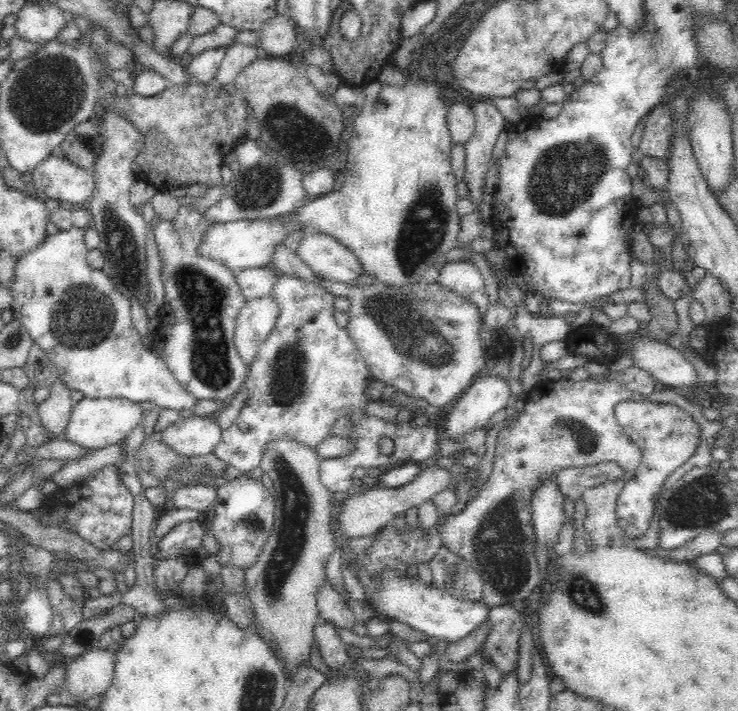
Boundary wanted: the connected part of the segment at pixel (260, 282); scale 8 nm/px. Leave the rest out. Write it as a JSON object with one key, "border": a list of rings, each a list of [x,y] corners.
{"border":[[[270,266],[242,270],[235,276],[246,301],[268,296],[279,278],[280,275]]]}

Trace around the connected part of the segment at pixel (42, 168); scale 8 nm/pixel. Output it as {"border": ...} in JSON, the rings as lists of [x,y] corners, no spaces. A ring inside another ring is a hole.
{"border":[[[55,152],[34,170],[34,189],[40,194],[44,194],[46,199],[59,201],[61,205],[73,208],[74,205],[85,204],[91,200],[95,188],[94,174],[89,170],[81,170],[73,166],[68,160],[60,157],[60,153]]]}

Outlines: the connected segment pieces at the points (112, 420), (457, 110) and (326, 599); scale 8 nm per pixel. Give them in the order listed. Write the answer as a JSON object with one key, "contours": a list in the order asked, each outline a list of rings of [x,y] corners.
{"contours":[[[[83,397],[79,401],[70,415],[65,438],[86,449],[106,448],[111,444],[118,444],[122,439],[126,439],[134,428],[140,426],[146,415],[138,403],[128,401],[125,398]]],[[[460,101],[449,104],[446,116],[453,143],[464,145],[475,134],[476,118],[471,103]]],[[[329,582],[319,588],[317,596],[321,620],[330,621],[340,629],[352,629],[354,622],[358,620],[347,605],[347,598],[342,598],[341,593]]]]}

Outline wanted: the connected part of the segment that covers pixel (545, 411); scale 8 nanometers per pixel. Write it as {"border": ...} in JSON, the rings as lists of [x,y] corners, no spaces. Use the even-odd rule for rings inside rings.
{"border":[[[567,379],[546,380],[536,383],[518,406],[514,422],[497,435],[493,468],[476,496],[466,503],[458,515],[444,518],[437,525],[443,543],[458,556],[467,560],[481,576],[486,606],[520,604],[541,583],[536,559],[536,536],[533,529],[531,500],[536,487],[556,476],[562,468],[588,466],[600,462],[616,462],[624,469],[624,476],[586,489],[582,499],[587,508],[583,526],[596,545],[626,545],[654,549],[659,542],[658,512],[651,518],[650,528],[639,537],[632,537],[618,528],[615,508],[623,486],[630,480],[641,463],[641,448],[616,422],[615,407],[625,400],[674,404],[692,416],[700,427],[700,440],[694,454],[673,470],[665,482],[671,487],[689,470],[710,464],[710,444],[720,434],[722,423],[708,421],[702,415],[703,406],[690,404],[674,389],[660,387],[648,396],[628,390],[618,381],[572,382]]]}

